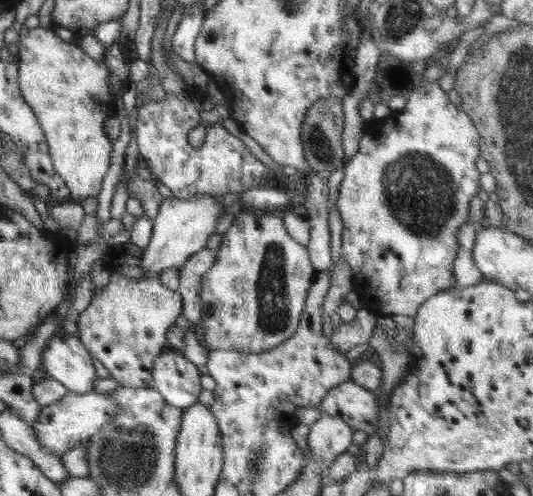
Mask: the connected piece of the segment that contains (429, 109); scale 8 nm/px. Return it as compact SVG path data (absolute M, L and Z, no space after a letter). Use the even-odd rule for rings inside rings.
M415 80L410 84L411 95L407 99L405 109L393 111L389 116L381 118L381 121L373 123L373 129L364 133L359 140L357 153L351 159L345 160L342 180L338 189L339 195L335 200L335 207L344 222L342 233L342 252L344 259L351 267L354 275L354 291L359 295L361 307L370 311L376 318L391 317L393 315L409 315L415 317L422 303L430 297L449 291L457 287L453 266L457 255L457 234L460 227L469 219L469 201L480 191L480 173L475 166L475 161L480 155L480 135L469 116L450 103L446 93L441 90L438 82L422 82Z

